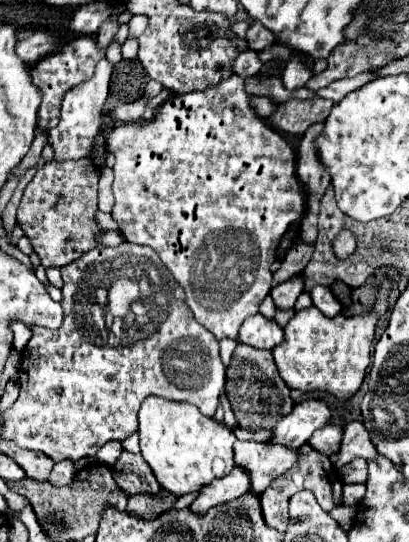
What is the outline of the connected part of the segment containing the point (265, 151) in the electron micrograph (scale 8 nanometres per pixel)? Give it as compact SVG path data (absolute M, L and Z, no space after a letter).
M230 76L226 82L222 82L220 86L212 86L210 90L196 90L196 92L188 92L188 94L180 94L180 96L170 96L156 110L154 118L148 122L130 122L130 124L122 124L122 126L108 130L108 152L114 154L114 158L116 158L114 186L112 186L114 196L116 196L116 204L112 210L112 218L118 220L124 240L128 240L132 244L150 246L162 258L162 264L170 270L174 280L184 288L186 304L190 306L194 318L202 326L206 326L214 334L216 340L236 338L242 322L248 316L256 314L260 302L270 294L272 272L268 268L274 262L274 252L278 248L282 234L288 230L288 226L292 222L300 220L304 214L304 202L306 202L304 198L306 196L302 194L302 186L298 186L298 178L294 178L296 156L294 156L292 148L288 146L288 142L278 132L268 128L266 122L262 122L258 118L258 114L250 106L248 94L244 92L244 80Z

